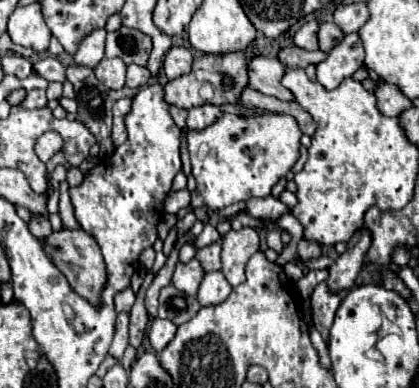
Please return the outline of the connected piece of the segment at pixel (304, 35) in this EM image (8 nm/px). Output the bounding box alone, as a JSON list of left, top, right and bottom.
[294,21,318,51]

